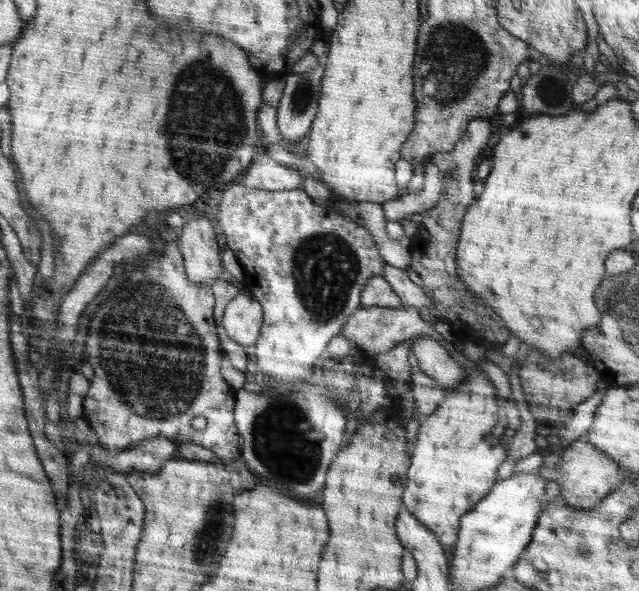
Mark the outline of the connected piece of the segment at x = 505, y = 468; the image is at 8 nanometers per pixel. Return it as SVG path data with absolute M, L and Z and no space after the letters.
M533 419L531 422L524 424L521 420L521 427L517 429L511 440L504 443L506 448L505 462L501 464L498 470L498 479L507 479L514 474L515 463L517 459L529 457L539 449L535 444L535 429L537 421Z

